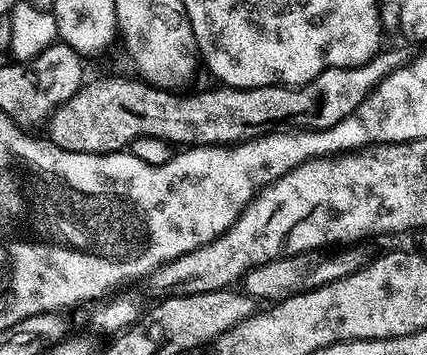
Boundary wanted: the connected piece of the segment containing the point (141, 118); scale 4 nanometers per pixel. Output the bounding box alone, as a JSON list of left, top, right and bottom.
[48,49,407,152]

